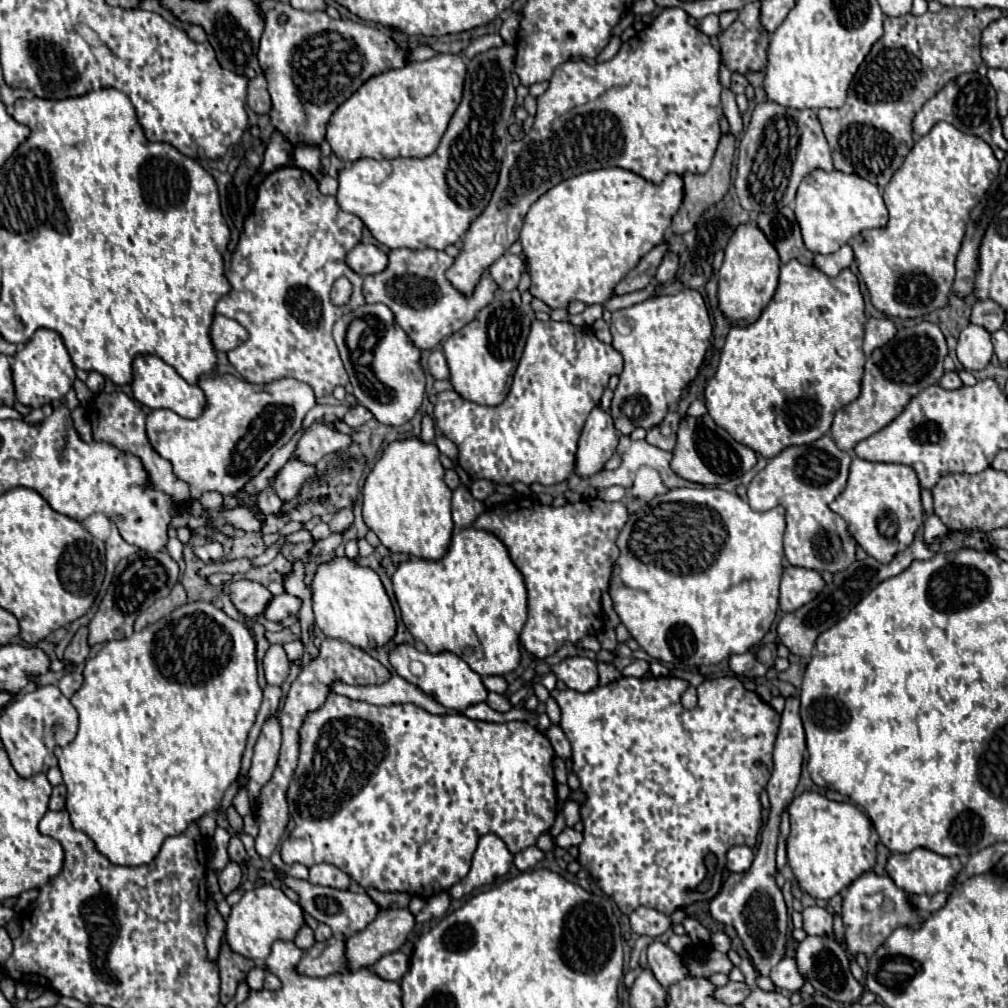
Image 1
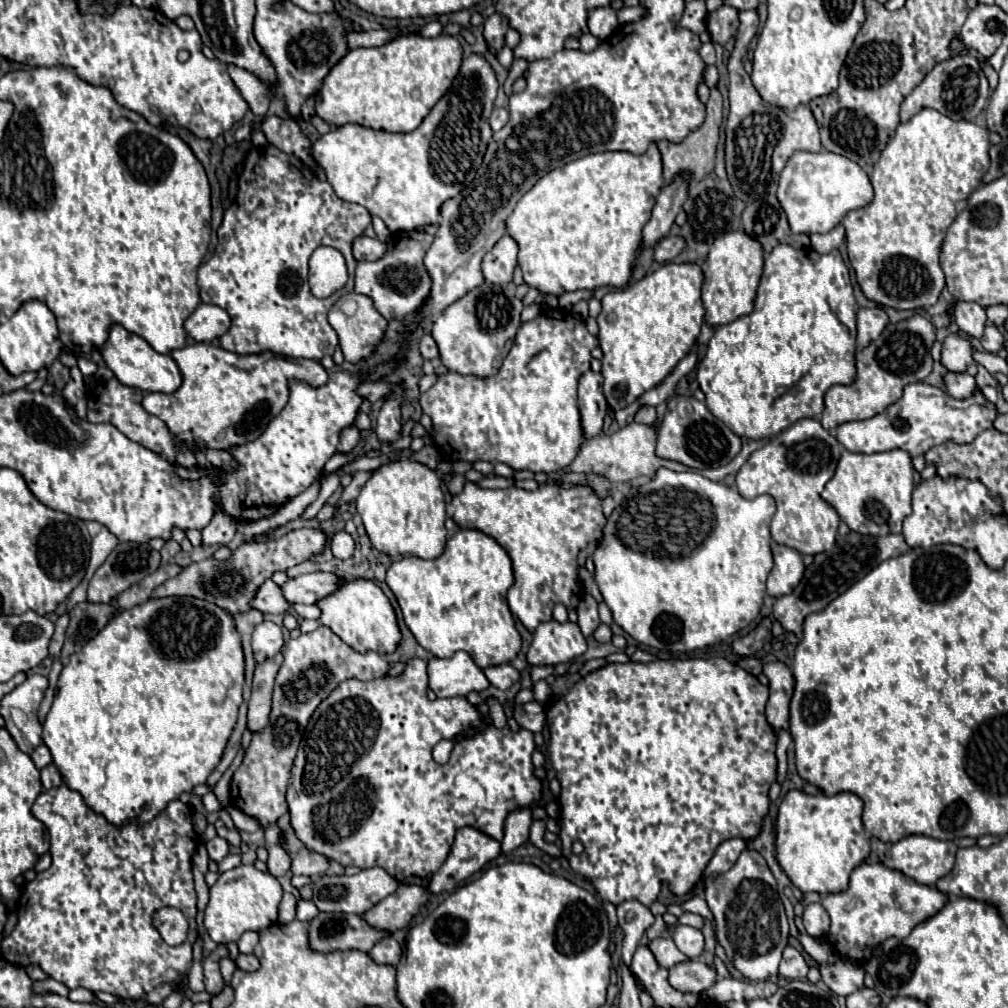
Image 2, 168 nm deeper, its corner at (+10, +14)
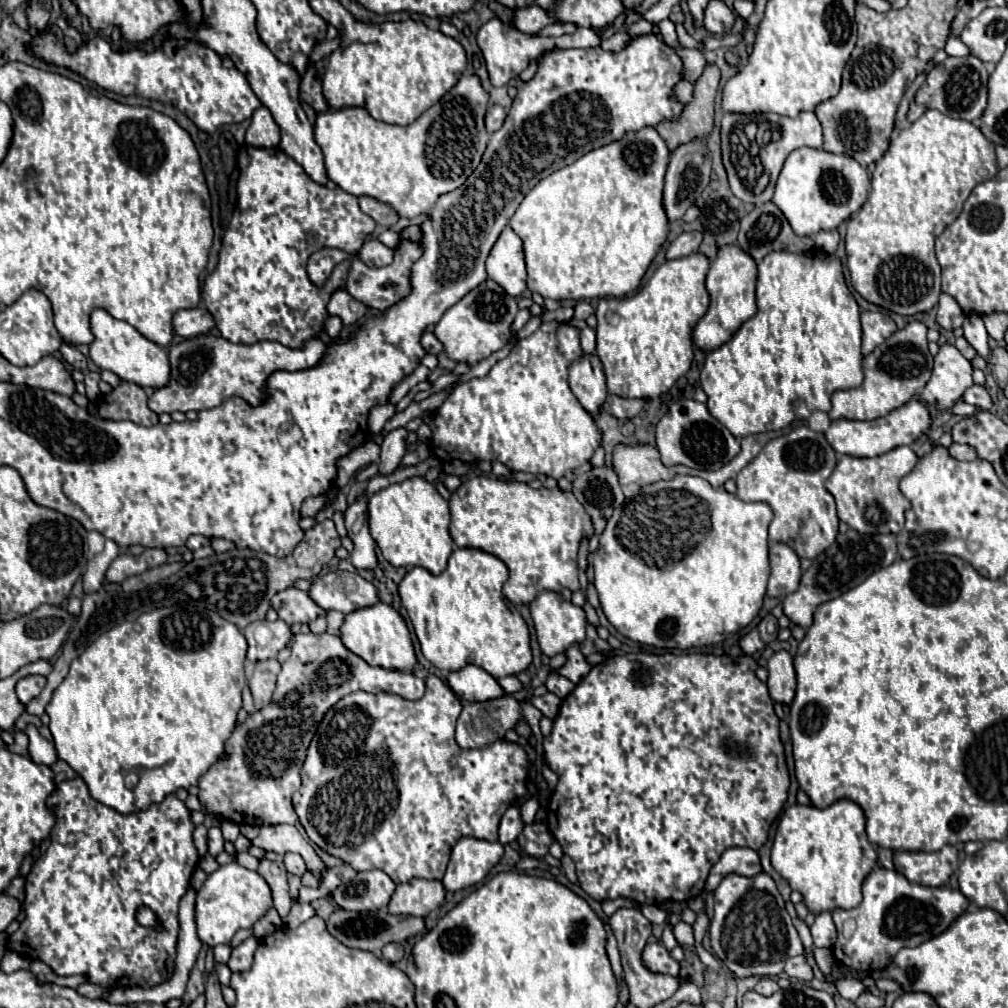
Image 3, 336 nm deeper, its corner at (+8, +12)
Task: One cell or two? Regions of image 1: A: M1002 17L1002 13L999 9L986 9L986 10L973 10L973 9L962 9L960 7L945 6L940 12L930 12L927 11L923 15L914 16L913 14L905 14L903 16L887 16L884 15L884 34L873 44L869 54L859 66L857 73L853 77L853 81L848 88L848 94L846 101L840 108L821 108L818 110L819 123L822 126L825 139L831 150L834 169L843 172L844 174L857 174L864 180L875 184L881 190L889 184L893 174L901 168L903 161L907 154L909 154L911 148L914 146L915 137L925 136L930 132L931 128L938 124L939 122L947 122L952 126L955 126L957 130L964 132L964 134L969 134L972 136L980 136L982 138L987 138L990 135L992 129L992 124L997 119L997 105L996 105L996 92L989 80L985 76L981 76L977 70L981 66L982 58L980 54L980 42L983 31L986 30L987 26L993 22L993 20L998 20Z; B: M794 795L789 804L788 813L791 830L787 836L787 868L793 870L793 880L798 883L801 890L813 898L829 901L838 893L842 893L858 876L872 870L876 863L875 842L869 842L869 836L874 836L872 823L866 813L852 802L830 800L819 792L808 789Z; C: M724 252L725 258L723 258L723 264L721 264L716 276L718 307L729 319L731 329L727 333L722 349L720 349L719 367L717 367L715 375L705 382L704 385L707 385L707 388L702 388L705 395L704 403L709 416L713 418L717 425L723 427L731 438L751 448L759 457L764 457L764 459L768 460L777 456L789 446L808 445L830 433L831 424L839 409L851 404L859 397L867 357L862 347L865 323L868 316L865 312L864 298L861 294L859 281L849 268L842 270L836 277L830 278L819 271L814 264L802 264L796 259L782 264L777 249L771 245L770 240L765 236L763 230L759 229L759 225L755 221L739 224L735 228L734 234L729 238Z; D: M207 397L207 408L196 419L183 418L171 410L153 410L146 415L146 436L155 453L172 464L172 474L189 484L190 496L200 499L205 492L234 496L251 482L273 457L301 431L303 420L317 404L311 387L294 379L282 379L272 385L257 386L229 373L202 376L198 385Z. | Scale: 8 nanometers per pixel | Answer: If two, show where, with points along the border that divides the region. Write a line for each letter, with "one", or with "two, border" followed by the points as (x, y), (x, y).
A: two, border (977, 72), (960, 73), (920, 108), (911, 123), (915, 136)
B: one
C: two, border (782, 264), (779, 269), (779, 284), (758, 316), (753, 321), (745, 324), (731, 324)
D: one

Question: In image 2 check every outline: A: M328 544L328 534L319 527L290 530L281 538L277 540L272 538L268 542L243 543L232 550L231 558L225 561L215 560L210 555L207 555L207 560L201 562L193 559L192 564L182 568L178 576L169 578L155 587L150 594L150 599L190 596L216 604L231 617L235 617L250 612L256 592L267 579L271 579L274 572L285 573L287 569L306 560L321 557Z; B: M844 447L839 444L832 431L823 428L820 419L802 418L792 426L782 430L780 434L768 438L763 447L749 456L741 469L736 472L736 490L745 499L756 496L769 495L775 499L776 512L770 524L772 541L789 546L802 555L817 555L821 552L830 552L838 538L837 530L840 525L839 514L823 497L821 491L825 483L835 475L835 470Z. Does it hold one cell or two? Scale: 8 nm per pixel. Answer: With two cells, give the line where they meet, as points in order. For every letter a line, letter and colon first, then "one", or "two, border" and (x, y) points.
A: one
B: one

